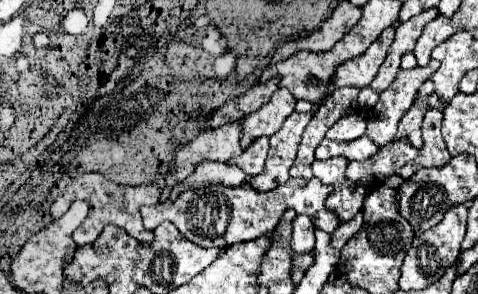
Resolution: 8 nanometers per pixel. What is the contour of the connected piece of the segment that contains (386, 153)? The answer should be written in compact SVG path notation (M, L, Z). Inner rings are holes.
M392 140L390 144L382 146L378 154L362 162L350 162L346 168L348 180L362 184L364 188L372 190L378 188L386 176L394 174L398 168L408 164L418 156L418 150L408 144L408 140Z

